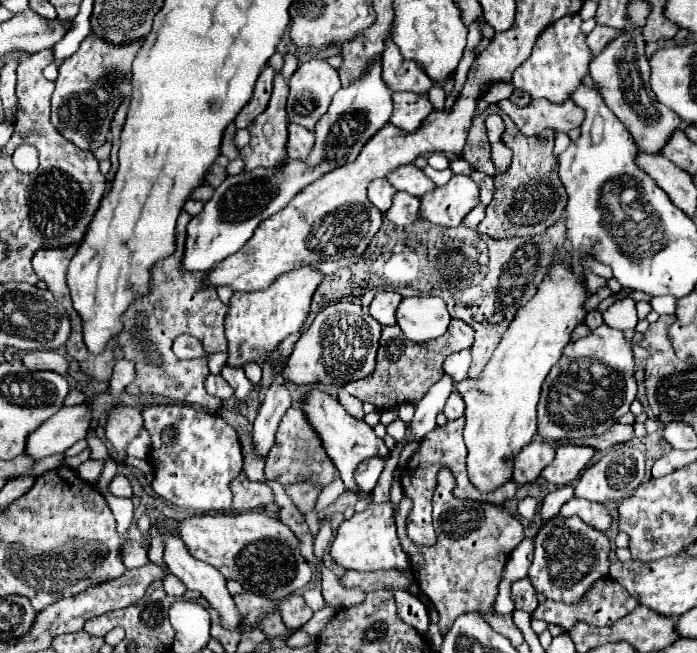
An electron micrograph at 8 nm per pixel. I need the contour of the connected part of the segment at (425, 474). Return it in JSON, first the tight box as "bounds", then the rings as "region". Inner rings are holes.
{"bounds":[401,417,515,545],"region":[[[463,417],[455,419],[455,421],[447,421],[443,427],[435,427],[431,433],[427,433],[427,437],[423,437],[423,441],[419,443],[419,449],[417,453],[411,455],[407,467],[403,469],[401,473],[401,485],[403,485],[403,491],[405,495],[413,501],[413,507],[409,511],[409,517],[407,517],[407,537],[415,543],[415,545],[435,545],[437,543],[437,537],[433,531],[433,525],[431,525],[431,497],[435,493],[435,487],[437,487],[437,473],[439,469],[447,467],[453,477],[455,477],[455,489],[453,489],[453,495],[461,497],[461,499],[475,499],[475,501],[491,501],[491,503],[499,503],[503,505],[507,499],[515,497],[515,483],[509,481],[501,487],[497,487],[495,491],[491,493],[479,493],[479,489],[473,487],[473,483],[469,481],[467,477],[467,469],[465,469],[465,457],[467,457],[467,447],[463,443]]]}

